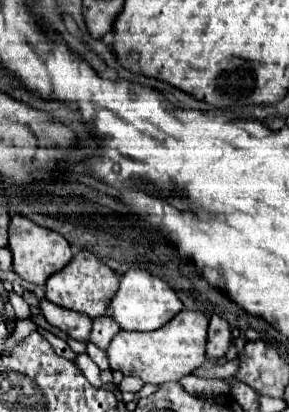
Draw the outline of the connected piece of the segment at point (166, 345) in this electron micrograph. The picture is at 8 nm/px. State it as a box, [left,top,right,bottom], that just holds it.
[106,309,210,385]

